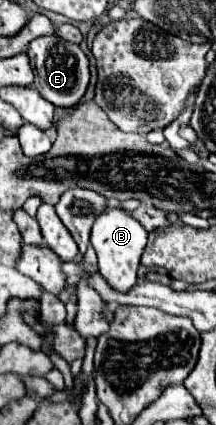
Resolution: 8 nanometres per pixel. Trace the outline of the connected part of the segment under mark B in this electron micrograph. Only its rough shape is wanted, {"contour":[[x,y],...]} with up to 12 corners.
{"contour":[[107,206],[93,224],[99,272],[115,290],[137,282],[147,230]]}

